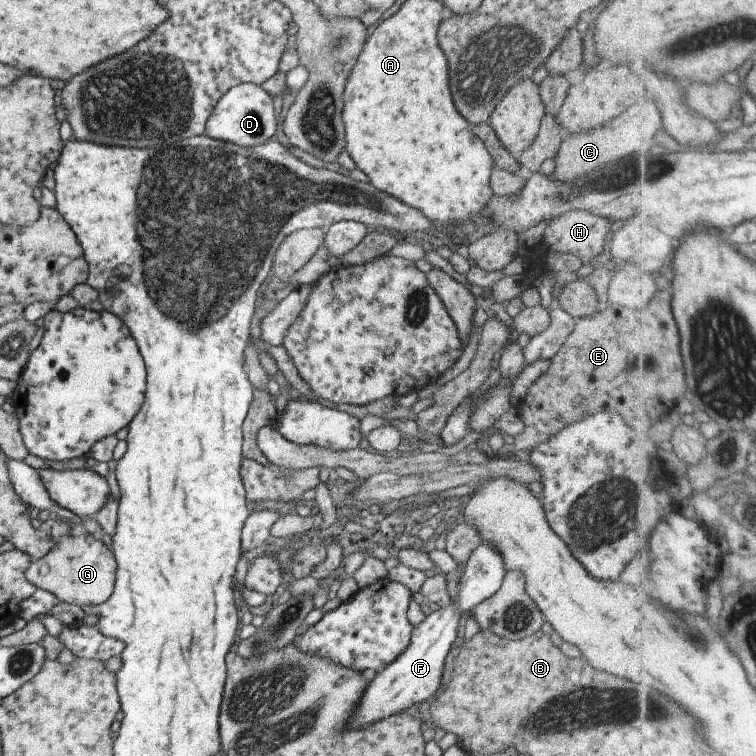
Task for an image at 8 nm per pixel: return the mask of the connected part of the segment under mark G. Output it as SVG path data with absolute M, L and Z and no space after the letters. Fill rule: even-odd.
M80 530L53 544L53 550L49 550L49 554L45 554L43 558L31 561L29 568L25 570L25 578L35 589L49 592L59 602L81 608L83 605L103 604L111 597L115 568L112 551L101 540L95 540L93 536Z

